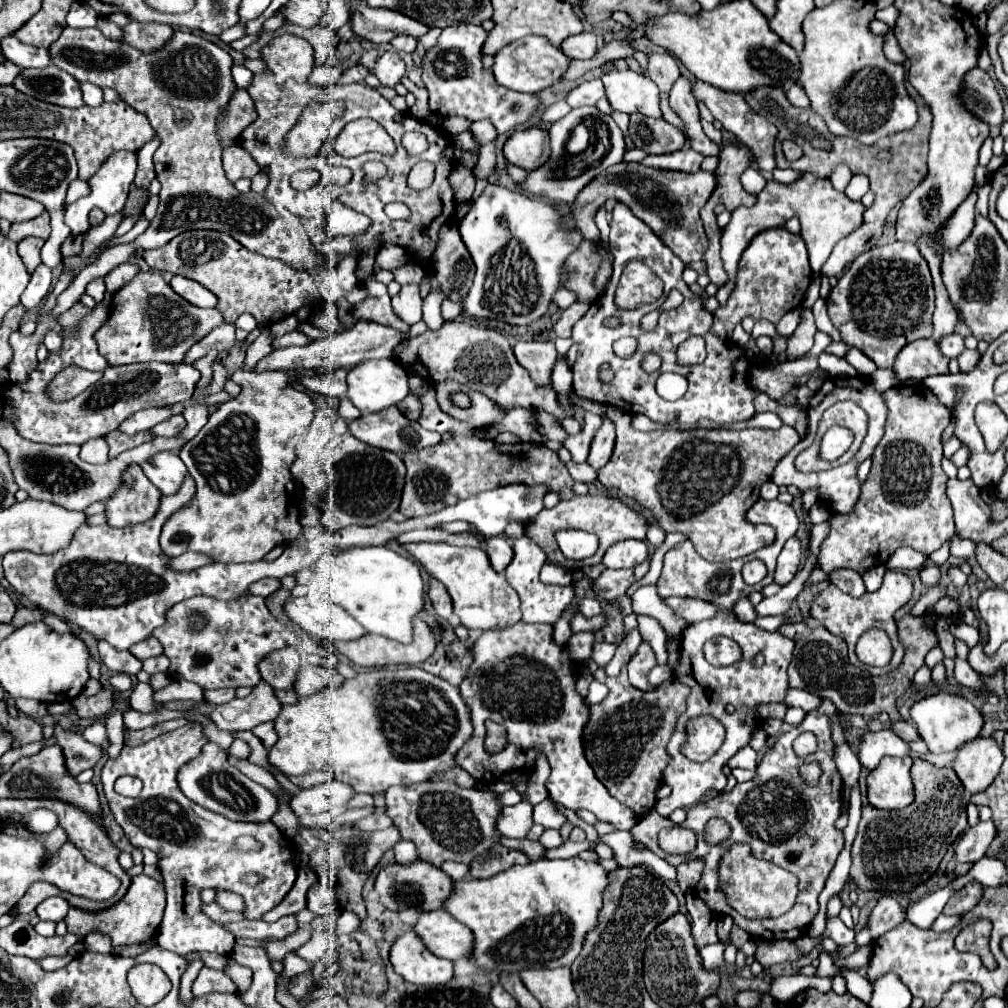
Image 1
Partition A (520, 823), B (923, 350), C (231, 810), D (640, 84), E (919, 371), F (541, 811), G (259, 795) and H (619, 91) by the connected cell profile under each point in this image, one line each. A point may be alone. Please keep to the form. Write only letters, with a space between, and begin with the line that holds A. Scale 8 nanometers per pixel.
A
B E
C G
D H
F

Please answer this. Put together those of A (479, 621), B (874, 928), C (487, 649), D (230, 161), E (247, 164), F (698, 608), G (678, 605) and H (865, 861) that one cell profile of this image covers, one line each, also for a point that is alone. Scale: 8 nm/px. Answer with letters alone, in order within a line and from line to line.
A
B
C
D E
F G
H

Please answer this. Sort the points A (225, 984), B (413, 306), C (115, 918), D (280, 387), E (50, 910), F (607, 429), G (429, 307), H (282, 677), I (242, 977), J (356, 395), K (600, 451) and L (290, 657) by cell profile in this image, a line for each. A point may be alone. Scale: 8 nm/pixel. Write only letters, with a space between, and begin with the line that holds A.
A
B
C
D
E
F K
G
H L
I
J

